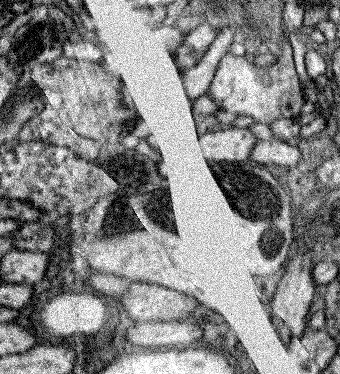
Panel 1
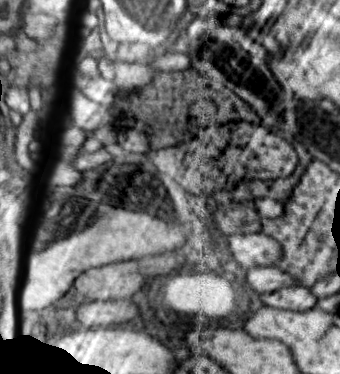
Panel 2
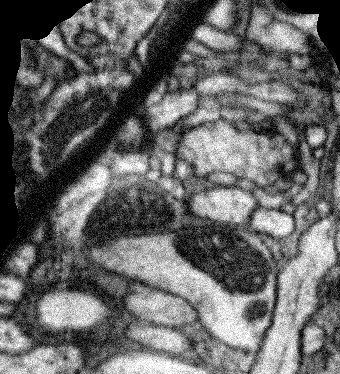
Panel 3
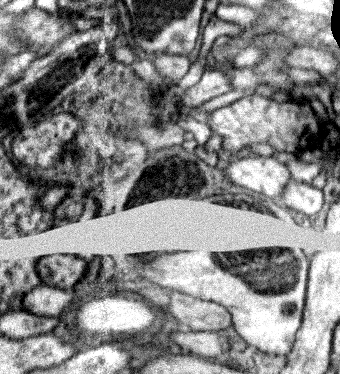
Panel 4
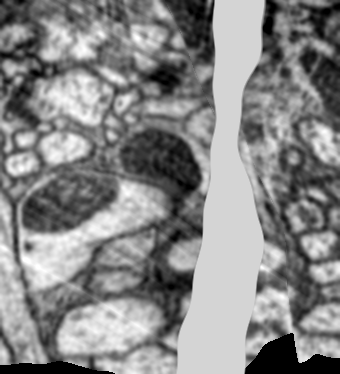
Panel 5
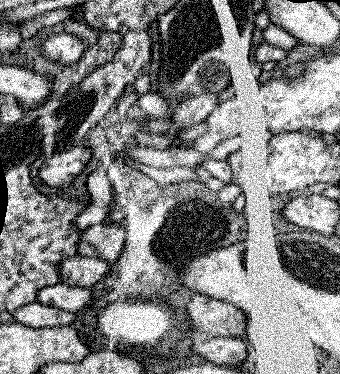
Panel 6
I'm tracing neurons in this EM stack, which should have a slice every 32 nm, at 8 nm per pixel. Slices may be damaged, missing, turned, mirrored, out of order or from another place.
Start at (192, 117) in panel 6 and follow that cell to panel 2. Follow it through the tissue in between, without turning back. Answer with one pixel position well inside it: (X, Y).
(128, 54)

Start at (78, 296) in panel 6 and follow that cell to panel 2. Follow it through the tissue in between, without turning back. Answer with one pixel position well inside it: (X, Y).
(267, 280)

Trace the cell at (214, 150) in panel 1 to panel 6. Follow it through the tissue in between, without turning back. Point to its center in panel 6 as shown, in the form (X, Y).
(316, 214)

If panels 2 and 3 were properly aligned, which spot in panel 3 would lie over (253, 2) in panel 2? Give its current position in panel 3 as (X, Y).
(70, 41)

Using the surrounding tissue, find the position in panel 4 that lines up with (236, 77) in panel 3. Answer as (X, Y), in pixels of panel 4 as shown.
(266, 50)

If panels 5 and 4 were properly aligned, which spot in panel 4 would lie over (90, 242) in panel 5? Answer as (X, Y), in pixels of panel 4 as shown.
(240, 307)

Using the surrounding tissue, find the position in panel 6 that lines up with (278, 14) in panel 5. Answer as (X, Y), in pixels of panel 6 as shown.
(146, 39)

